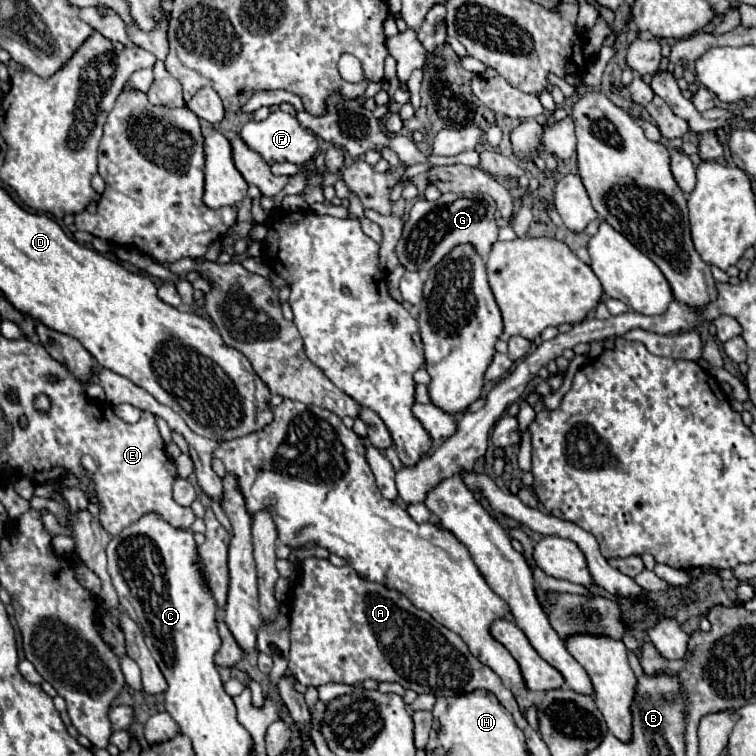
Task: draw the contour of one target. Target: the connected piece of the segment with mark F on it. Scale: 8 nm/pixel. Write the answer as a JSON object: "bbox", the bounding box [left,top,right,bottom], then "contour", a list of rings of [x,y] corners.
{"bbox":[239,109,319,167],"contour":[[[281,109],[271,113],[265,121],[249,121],[249,123],[245,123],[239,135],[245,141],[245,145],[249,149],[253,149],[255,153],[259,153],[269,165],[289,161],[289,163],[295,163],[295,165],[301,167],[305,161],[313,159],[317,155],[317,149],[319,149],[317,137],[307,133],[299,125],[299,121],[295,117],[291,117],[289,113],[283,113]]]}

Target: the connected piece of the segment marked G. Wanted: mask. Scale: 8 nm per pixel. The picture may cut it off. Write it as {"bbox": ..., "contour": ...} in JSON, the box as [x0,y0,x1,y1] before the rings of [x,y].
{"bbox":[395,193,497,271],"contour":[[[445,193],[439,201],[419,199],[415,201],[409,219],[403,227],[403,235],[395,247],[399,263],[407,271],[429,271],[433,269],[445,255],[449,255],[457,245],[469,243],[475,253],[487,259],[491,245],[497,241],[497,223],[495,223],[495,203],[489,195],[473,193],[473,195],[453,195]]]}

